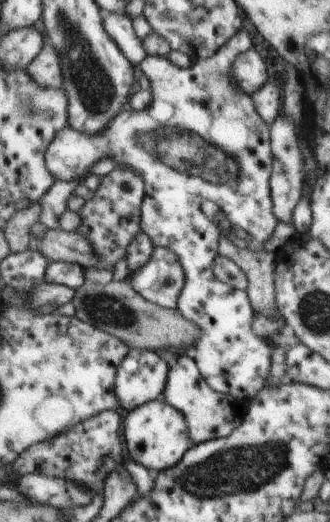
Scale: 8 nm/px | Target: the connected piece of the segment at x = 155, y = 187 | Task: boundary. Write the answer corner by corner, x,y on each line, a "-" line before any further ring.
242,29
211,57
197,60
188,68
181,69
167,57
147,55
140,63
152,95
146,108
139,111
124,108
101,133
94,136
77,131
68,124
55,134
45,154
45,167
56,180
80,181
88,176
98,161
108,158
142,177
145,186
141,204
142,232
149,236
151,248
164,247
175,252
185,272
185,285
178,297
177,309
200,329
199,340
191,351
196,366
216,394
228,392
233,400
244,398
246,404
265,387
273,349
252,330
255,314
247,291
234,290
214,276
213,262
219,254
221,236
217,219
210,220
200,209
200,204
212,197
219,206
220,217
228,218
233,228
244,228
250,234
246,240
248,248
255,251
263,250
263,242
270,238
279,223
273,213
269,183
273,169
270,126
258,114
251,95
243,93
231,78
233,60
252,46
249,34

